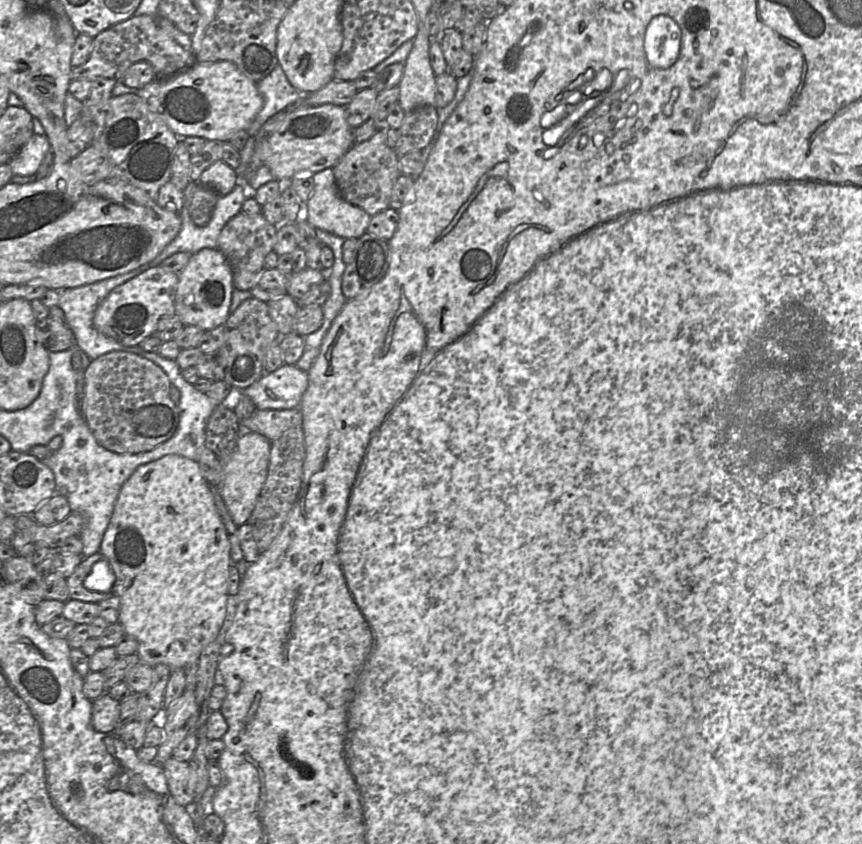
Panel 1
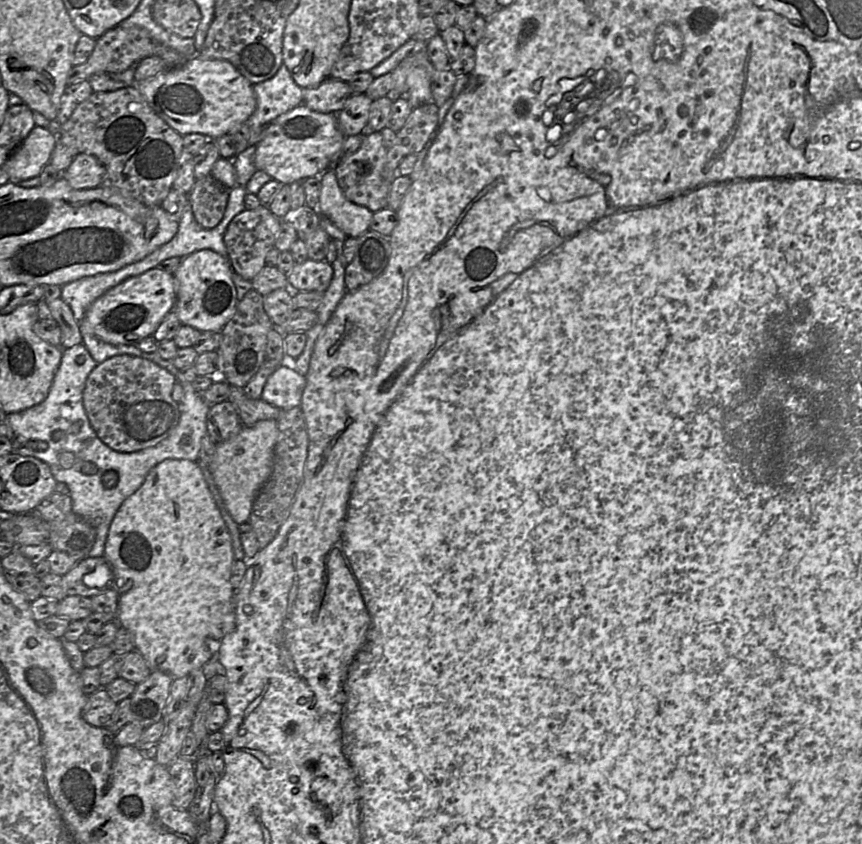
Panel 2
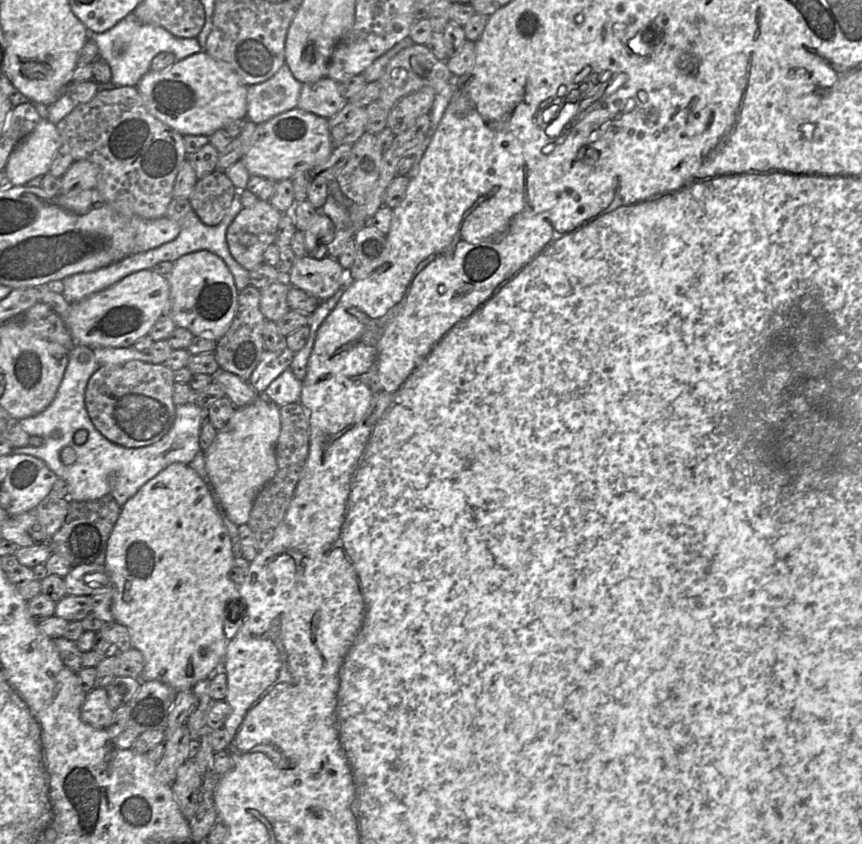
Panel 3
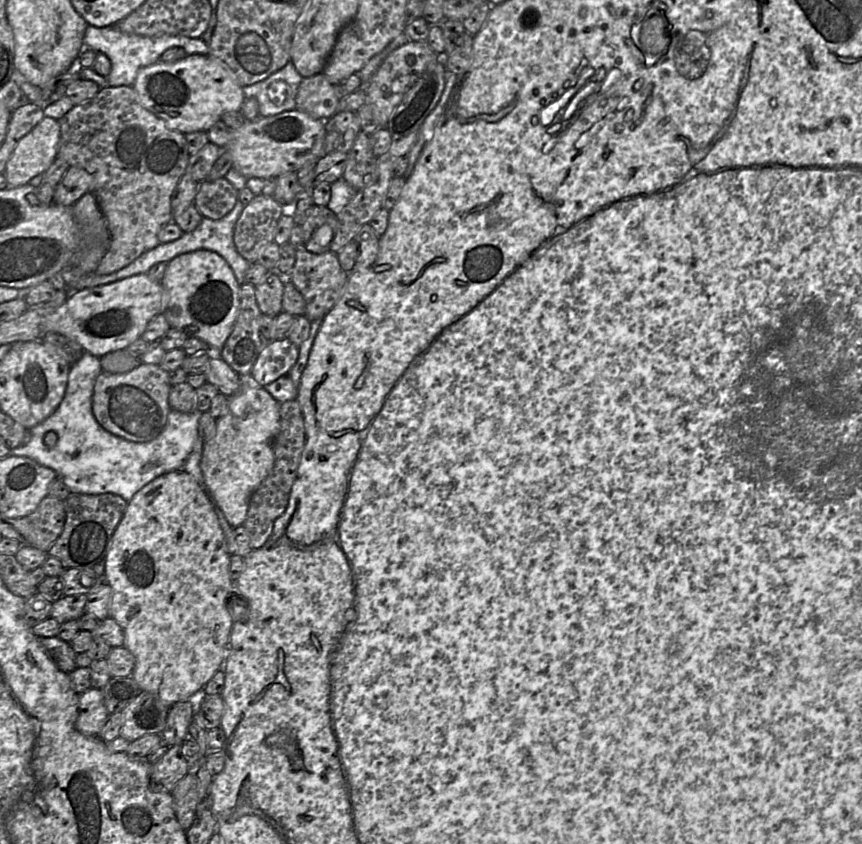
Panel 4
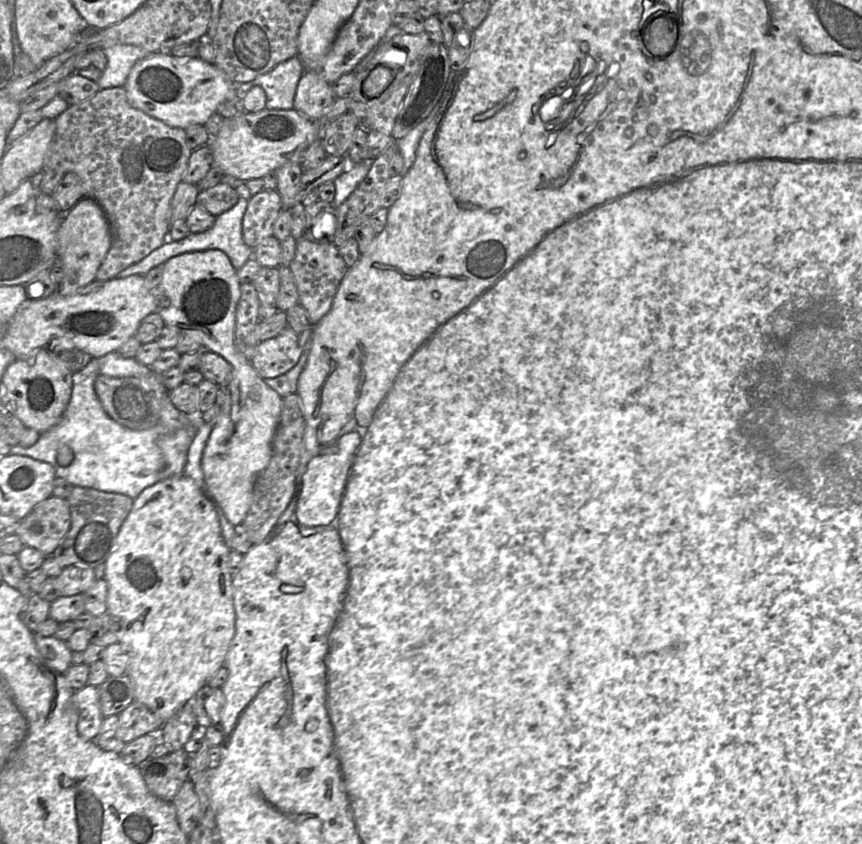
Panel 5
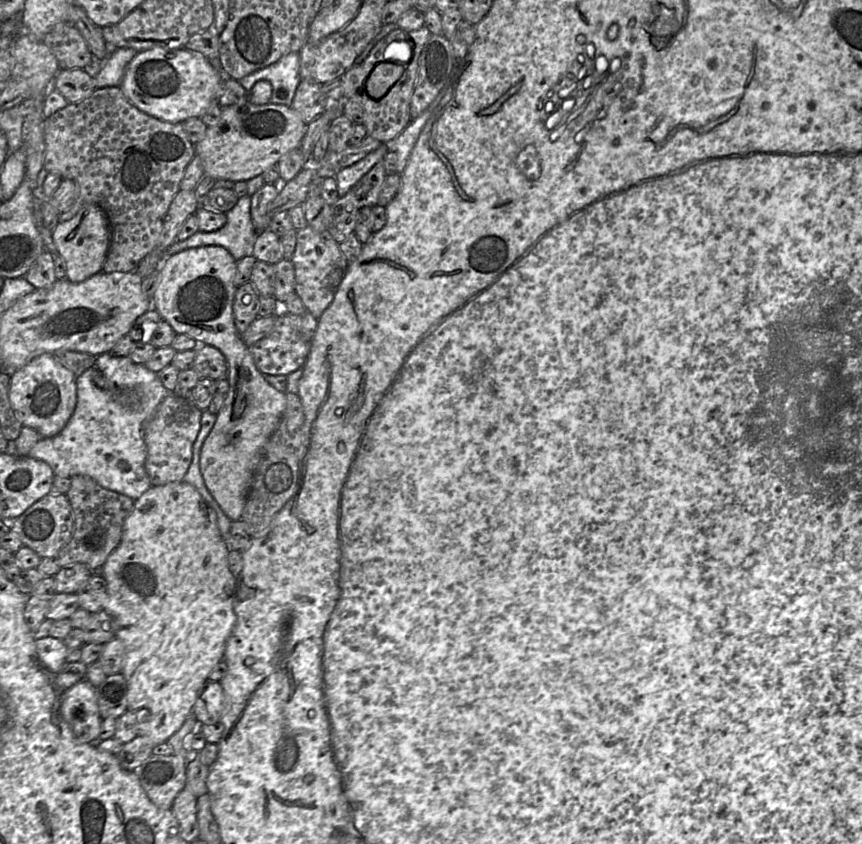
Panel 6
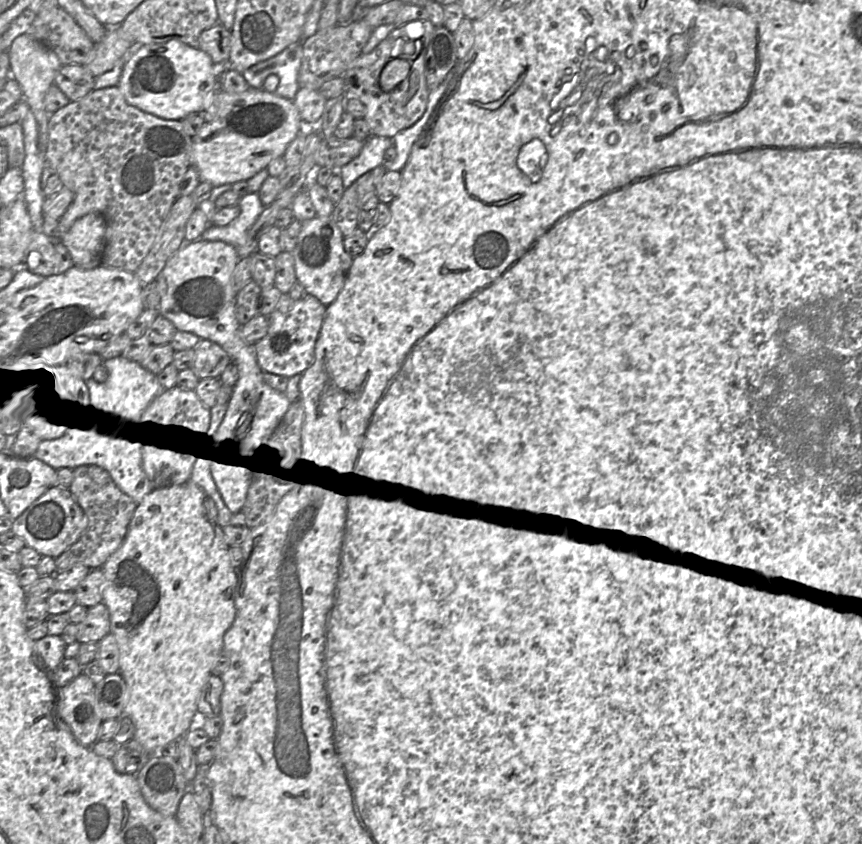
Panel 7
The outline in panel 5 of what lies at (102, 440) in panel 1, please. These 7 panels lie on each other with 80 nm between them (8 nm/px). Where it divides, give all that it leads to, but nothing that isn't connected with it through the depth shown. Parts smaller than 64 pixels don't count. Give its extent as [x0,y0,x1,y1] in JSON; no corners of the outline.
[94,372,169,430]

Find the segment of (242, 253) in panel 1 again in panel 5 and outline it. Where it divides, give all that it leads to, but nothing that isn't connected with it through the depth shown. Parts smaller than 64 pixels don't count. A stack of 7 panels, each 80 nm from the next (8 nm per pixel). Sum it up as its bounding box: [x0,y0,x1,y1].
[242,189,281,250]

